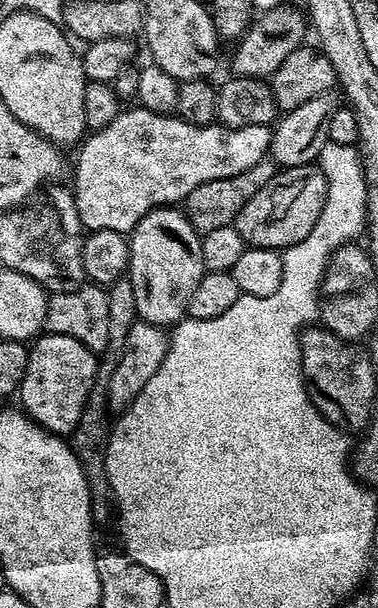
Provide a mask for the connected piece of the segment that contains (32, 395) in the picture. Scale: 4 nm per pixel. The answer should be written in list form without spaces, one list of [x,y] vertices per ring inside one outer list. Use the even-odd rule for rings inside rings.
[[[49,332],[43,333],[29,351],[28,368],[24,368],[24,380],[16,395],[17,401],[22,401],[21,409],[36,424],[53,434],[69,436],[80,420],[80,412],[84,412],[88,392],[92,392],[99,355],[80,344],[80,340],[72,340],[72,336]]]

